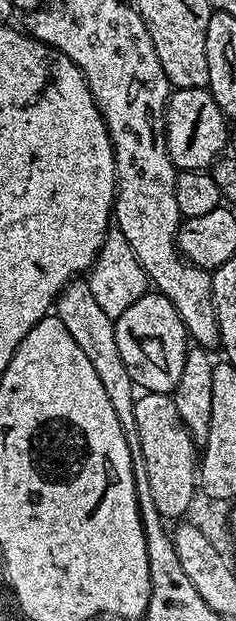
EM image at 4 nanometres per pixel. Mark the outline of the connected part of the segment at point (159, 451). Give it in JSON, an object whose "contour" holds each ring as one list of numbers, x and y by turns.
{"contour":[[139,393,134,399,134,411,136,432,140,432,140,452,144,452,144,469,148,472,156,512,160,512,163,520,185,519,200,482,200,454,194,437,184,428,184,420,180,420,171,395]]}

